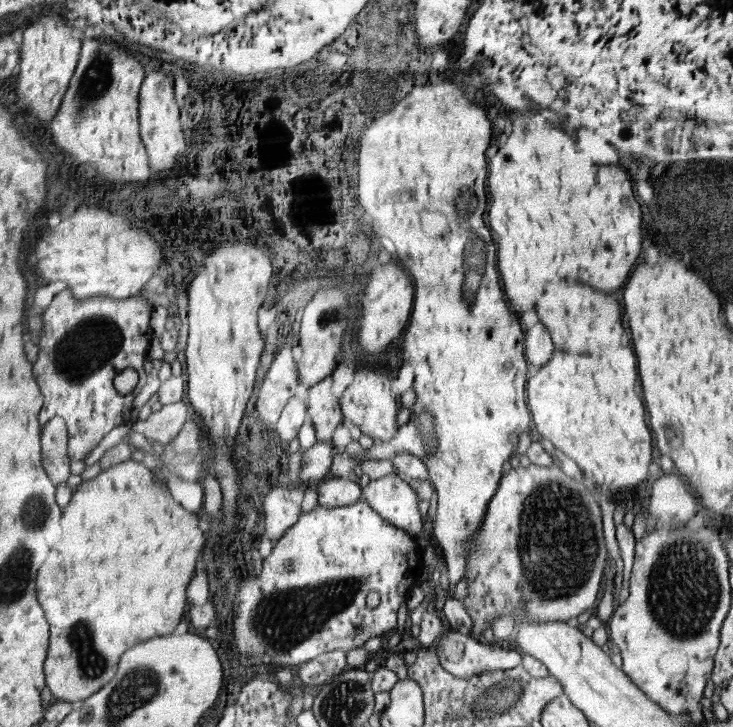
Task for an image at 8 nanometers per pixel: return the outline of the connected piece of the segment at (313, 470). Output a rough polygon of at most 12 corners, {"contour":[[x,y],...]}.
{"contour":[[330,442],[304,450],[300,480],[329,477],[335,451]]}

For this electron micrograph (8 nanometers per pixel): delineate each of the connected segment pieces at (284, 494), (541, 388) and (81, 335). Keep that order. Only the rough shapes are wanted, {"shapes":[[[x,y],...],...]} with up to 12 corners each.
{"shapes":[[[273,485],[262,503],[266,536],[275,541],[303,513],[288,488]],[[630,346],[554,352],[536,430],[606,498],[644,480],[652,434]],[[54,296],[36,378],[39,421],[66,421],[84,461],[130,418],[124,369],[147,383],[152,308]]]}

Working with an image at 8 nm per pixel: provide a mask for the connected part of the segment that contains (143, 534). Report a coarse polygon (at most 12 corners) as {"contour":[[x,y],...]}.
{"contour":[[149,460],[82,481],[38,570],[53,701],[174,632],[206,536]]}

